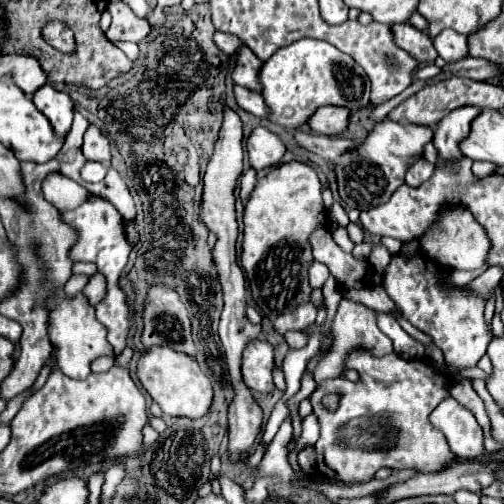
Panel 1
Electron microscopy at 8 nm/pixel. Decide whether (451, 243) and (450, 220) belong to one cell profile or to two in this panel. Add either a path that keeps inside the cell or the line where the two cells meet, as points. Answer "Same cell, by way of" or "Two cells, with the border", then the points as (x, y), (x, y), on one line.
Same cell, by way of (451, 232)

